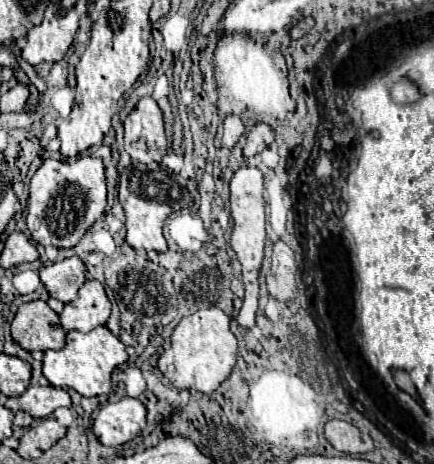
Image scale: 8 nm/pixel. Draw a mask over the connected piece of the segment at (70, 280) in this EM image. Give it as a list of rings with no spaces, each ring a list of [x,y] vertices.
[[[74,255],[40,269],[40,279],[46,285],[50,297],[62,303],[68,303],[68,301],[74,301],[74,297],[78,295],[78,289],[86,281],[86,267],[82,259]]]

